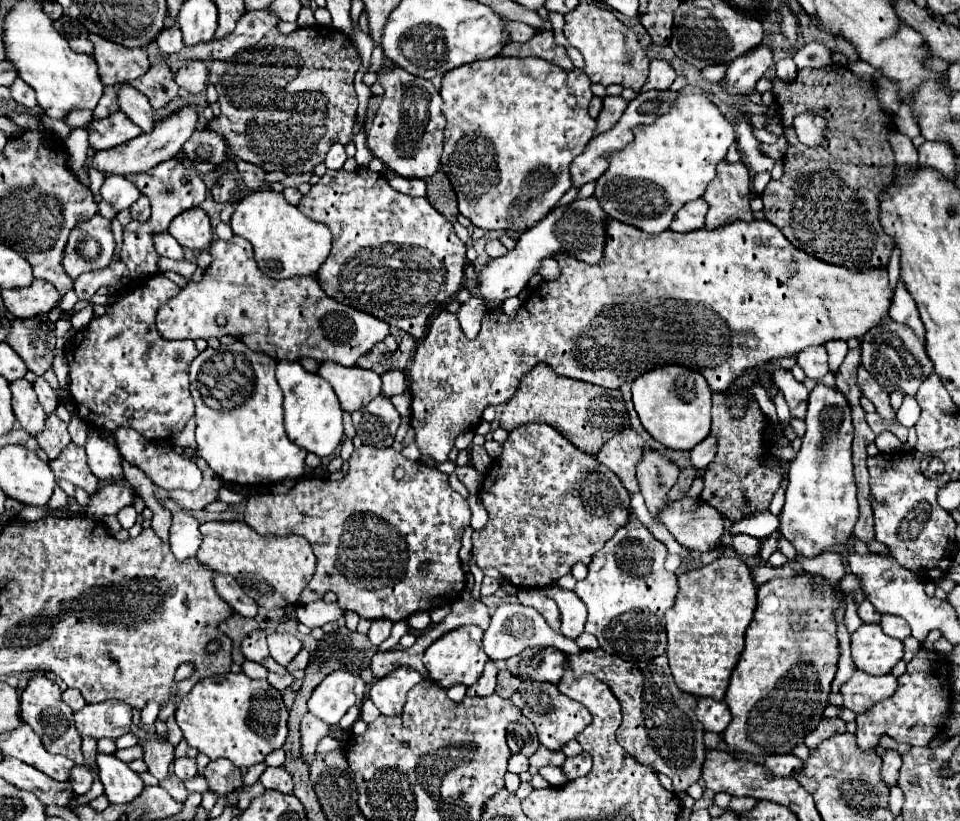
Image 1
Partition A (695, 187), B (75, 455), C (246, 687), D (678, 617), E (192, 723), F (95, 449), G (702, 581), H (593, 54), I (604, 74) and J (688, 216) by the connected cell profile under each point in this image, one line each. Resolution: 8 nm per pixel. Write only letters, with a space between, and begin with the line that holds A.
A
B
C E
D G
F
H I
J

